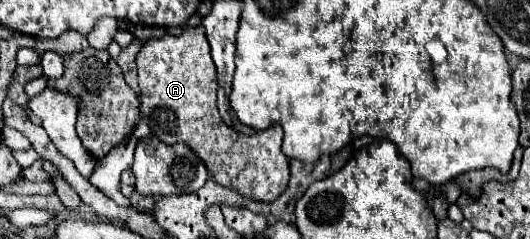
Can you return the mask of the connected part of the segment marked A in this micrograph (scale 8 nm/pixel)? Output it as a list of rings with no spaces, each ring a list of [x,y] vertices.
[[[189,27],[179,37],[163,35],[161,39],[145,41],[143,49],[137,53],[137,69],[139,69],[139,87],[141,87],[141,115],[147,119],[151,133],[157,135],[167,145],[185,143],[189,149],[199,155],[211,173],[213,181],[221,187],[235,189],[243,197],[253,201],[269,203],[281,195],[289,181],[289,159],[281,153],[283,129],[281,125],[273,125],[257,135],[243,135],[235,129],[227,127],[217,113],[217,77],[215,67],[209,55],[209,43],[205,39],[203,27]]]

